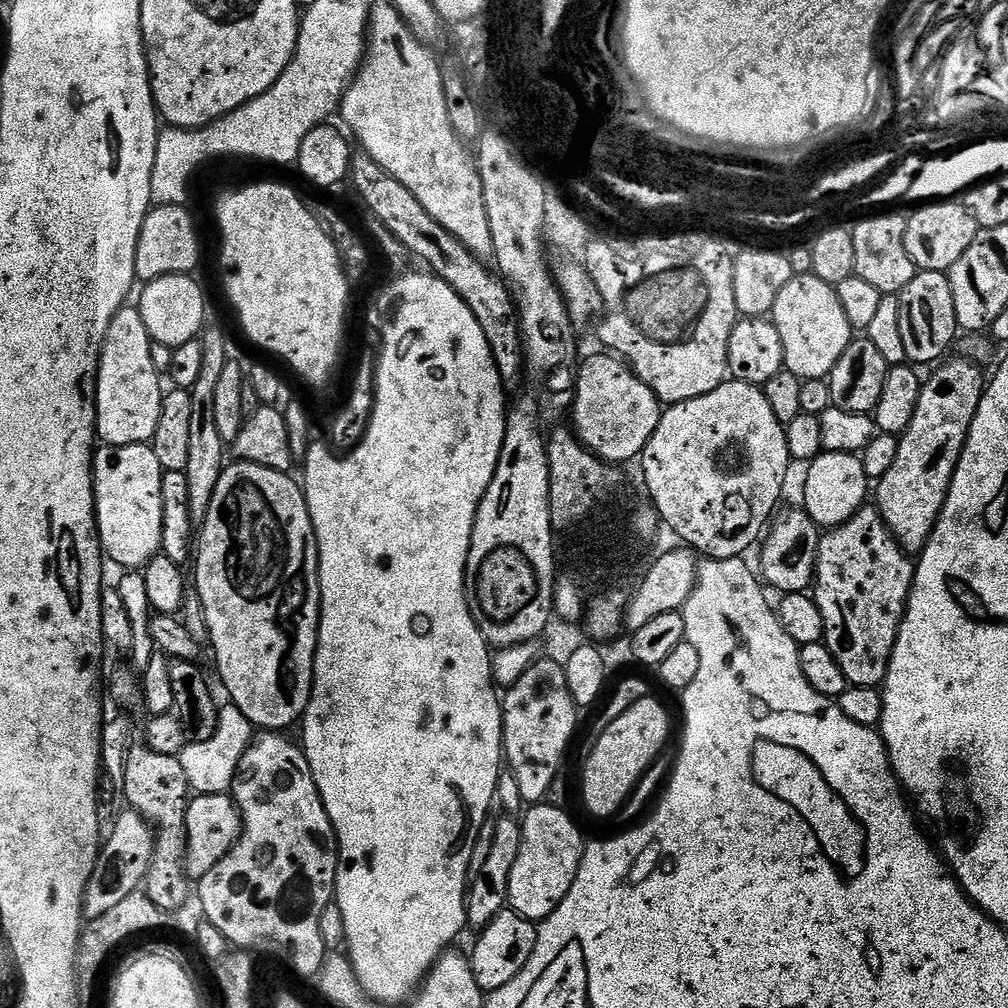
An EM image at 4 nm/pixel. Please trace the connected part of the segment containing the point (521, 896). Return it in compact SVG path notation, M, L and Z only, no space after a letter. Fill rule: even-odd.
M543 802L523 813L518 859L514 861L514 870L510 870L508 902L511 911L527 920L542 922L547 916L552 916L574 886L574 878L584 857L586 837L566 813L564 808Z

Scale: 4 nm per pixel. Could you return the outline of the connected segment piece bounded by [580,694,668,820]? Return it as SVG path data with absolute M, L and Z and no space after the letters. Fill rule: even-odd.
M651 694L645 695L632 701L628 709L595 738L596 745L584 764L584 781L580 784L580 792L584 795L589 814L604 820L627 802L628 795L635 790L644 771L663 750L668 740L668 712Z

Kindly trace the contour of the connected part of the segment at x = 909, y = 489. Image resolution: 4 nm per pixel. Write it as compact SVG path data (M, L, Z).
M951 360L941 363L935 369L937 372L923 381L910 426L899 437L898 458L894 458L894 466L886 470L874 488L876 511L892 537L900 543L902 551L909 554L923 550L940 517L958 458L986 387L986 376L980 373L978 365L968 360Z

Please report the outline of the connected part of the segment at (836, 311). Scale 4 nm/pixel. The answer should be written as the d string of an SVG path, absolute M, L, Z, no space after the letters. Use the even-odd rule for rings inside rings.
M811 274L793 275L792 280L782 286L770 319L778 330L778 338L782 338L784 367L801 382L825 379L830 370L834 370L834 362L842 358L842 350L854 339L854 329L842 311L835 287Z

